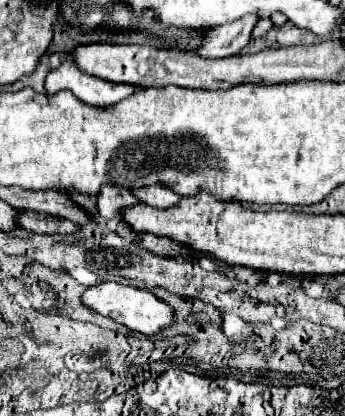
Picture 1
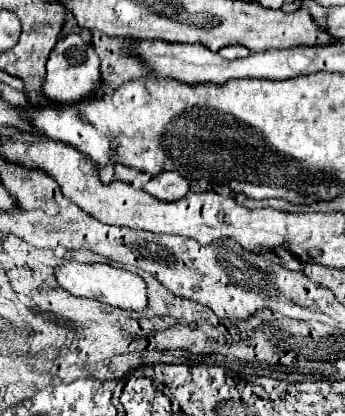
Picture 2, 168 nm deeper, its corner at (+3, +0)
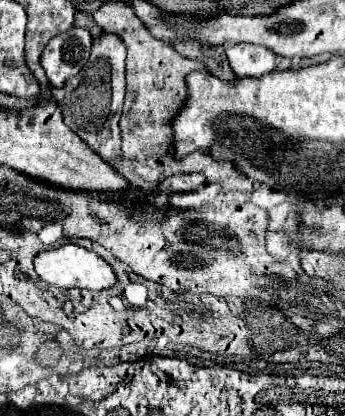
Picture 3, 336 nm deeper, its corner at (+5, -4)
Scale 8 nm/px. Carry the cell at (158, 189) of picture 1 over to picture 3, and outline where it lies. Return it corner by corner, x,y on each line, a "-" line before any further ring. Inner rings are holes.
177,174
169,176
159,184
159,190
171,190
171,192
193,192
197,188
205,186
203,174

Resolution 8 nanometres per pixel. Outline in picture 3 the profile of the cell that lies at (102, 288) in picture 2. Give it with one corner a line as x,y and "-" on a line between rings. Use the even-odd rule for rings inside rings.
63,244
59,248
51,248
45,252
39,252
33,260
35,264
35,272
49,284
61,286
61,288
87,288
87,290
103,290
103,288
111,288
115,284
115,274
111,270
111,266
97,256
91,250
85,250
77,244

